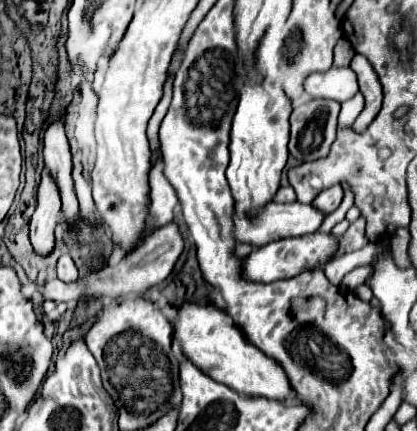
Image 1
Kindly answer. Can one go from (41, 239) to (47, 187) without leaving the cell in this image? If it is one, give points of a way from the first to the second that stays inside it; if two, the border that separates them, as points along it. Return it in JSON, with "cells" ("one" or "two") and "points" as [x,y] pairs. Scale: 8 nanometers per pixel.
{"cells":"one","points":[[47,213]]}

